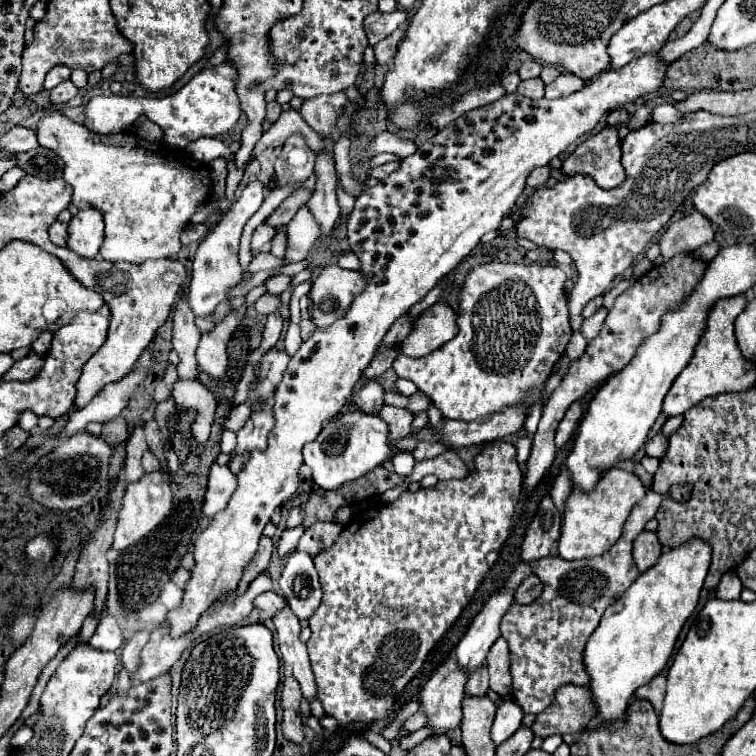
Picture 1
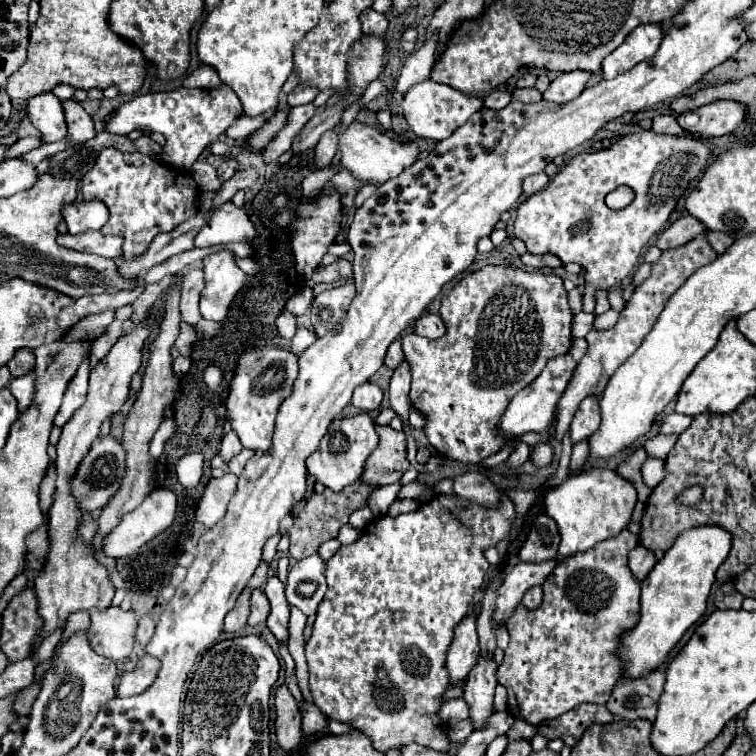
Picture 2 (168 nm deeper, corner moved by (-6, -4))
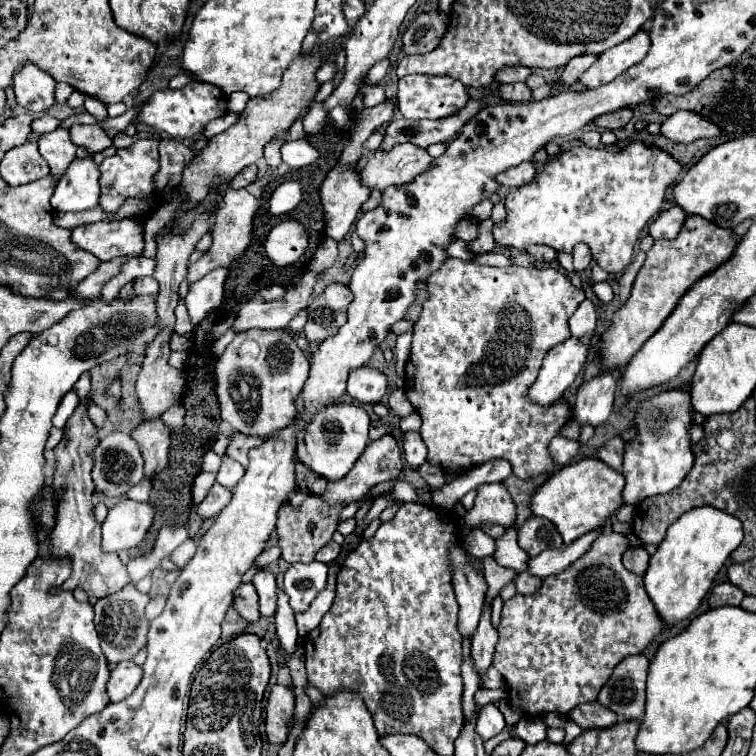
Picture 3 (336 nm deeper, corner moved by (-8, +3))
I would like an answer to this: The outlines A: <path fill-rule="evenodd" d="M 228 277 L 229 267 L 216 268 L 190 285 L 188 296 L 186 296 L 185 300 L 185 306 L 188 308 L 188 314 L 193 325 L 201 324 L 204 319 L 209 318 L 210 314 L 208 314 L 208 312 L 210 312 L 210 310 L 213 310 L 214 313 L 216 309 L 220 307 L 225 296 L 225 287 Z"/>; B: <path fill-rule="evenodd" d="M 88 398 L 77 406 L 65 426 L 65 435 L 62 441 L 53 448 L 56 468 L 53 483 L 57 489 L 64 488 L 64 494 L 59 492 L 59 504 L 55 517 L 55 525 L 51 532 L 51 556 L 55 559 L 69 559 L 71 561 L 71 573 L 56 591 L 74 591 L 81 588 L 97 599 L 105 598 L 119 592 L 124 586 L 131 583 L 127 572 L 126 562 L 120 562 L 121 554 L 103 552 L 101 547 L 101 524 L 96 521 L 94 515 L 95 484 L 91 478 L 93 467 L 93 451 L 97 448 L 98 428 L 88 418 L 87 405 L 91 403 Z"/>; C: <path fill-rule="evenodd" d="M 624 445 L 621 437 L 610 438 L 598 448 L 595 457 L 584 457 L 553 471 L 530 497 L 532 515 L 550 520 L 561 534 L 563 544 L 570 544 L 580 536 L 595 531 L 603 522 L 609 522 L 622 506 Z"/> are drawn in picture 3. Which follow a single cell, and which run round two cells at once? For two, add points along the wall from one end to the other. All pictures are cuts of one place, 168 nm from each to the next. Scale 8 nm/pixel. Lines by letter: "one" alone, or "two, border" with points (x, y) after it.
A: one
B: one
C: two, border (594, 457), (598, 457), (612, 468), (620, 471)

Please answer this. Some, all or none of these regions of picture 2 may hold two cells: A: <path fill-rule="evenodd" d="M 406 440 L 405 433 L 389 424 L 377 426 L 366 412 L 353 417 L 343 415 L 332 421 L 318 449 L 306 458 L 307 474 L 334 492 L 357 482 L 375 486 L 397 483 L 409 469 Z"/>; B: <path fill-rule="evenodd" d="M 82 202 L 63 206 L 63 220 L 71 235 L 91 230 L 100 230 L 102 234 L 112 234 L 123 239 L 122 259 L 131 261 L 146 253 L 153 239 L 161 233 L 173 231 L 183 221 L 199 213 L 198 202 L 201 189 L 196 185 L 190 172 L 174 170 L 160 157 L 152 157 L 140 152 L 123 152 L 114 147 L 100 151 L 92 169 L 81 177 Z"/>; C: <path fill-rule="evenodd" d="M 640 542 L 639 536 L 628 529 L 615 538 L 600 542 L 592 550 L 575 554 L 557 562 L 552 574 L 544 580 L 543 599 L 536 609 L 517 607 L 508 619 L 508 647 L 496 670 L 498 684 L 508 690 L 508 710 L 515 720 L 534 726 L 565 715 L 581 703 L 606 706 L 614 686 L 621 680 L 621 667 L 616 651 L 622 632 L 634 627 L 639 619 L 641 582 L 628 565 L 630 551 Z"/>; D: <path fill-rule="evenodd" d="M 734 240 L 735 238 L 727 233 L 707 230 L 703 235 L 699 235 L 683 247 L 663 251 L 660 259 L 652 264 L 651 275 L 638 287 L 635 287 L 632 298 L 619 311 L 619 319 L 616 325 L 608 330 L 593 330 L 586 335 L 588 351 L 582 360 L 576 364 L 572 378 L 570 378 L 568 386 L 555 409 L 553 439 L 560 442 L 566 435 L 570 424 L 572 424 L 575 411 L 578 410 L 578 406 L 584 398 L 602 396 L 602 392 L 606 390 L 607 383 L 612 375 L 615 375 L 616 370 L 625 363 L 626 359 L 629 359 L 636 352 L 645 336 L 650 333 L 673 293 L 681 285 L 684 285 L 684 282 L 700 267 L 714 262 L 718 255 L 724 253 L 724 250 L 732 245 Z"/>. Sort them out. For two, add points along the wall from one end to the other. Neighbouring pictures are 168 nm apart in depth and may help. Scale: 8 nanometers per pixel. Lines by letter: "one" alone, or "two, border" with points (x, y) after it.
A: two, border (377, 426), (375, 431), (379, 439), (378, 444), (365, 460), (360, 477), (361, 481)
B: two, border (84, 200), (99, 201), (108, 211), (108, 218), (100, 229)
C: one
D: two, border (707, 232), (707, 242), (717, 255)

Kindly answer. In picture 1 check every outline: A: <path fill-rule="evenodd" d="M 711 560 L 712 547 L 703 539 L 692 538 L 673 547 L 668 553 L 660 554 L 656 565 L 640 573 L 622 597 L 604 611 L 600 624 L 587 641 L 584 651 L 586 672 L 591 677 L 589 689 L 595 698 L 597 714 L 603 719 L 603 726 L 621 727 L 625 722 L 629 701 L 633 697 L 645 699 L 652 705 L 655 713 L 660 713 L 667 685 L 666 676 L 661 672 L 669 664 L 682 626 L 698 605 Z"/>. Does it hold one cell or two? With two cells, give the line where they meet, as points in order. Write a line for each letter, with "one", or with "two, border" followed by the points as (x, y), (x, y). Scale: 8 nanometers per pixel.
A: two, border (660, 673), (656, 674), (648, 682), (641, 684), (633, 692), (634, 696)

